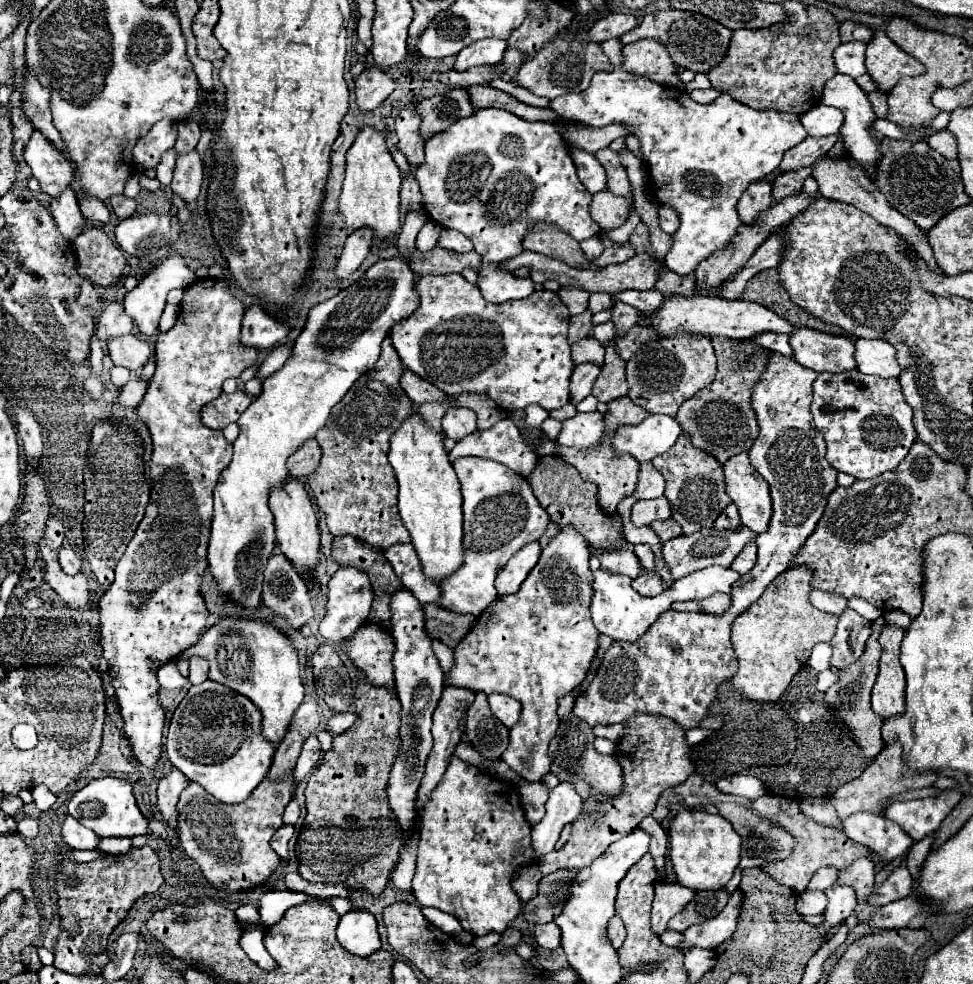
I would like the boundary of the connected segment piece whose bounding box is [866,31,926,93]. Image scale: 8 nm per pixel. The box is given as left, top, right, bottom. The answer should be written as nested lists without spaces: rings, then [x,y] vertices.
[[[876,31],[868,43],[866,69],[882,93],[888,93],[902,77],[916,77],[926,71],[912,55],[892,43],[884,31]]]

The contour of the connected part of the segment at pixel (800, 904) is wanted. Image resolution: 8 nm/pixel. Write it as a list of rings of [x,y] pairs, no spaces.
[[[806,889],[802,895],[798,895],[796,911],[800,915],[820,915],[826,907],[826,895],[818,889]]]

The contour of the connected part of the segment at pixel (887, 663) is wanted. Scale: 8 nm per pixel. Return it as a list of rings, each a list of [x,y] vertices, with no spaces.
[[[884,625],[878,643],[882,645],[882,657],[880,657],[880,673],[876,677],[876,683],[872,687],[872,711],[878,713],[882,719],[890,719],[894,715],[904,713],[904,669],[898,661],[900,643],[904,639],[904,633],[896,631],[894,627]]]

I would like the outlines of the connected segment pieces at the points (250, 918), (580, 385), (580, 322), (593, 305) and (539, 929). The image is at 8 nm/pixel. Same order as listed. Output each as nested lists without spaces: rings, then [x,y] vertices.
[[[242,905],[236,909],[236,917],[240,921],[248,921],[248,923],[258,923],[260,921],[260,915],[258,915],[258,909],[254,909],[252,905]]]
[[[582,363],[574,367],[572,383],[570,383],[570,403],[580,403],[584,397],[590,395],[596,377],[600,375],[600,367],[592,363]]]
[[[584,311],[584,313],[576,315],[576,317],[572,317],[570,319],[570,335],[568,335],[570,345],[584,339],[588,335],[588,331],[590,331],[590,325],[592,325],[592,313],[590,311]]]
[[[592,293],[592,295],[590,295],[590,311],[592,311],[592,313],[611,308],[613,304],[613,298],[608,293]]]
[[[554,921],[544,923],[544,925],[536,925],[534,937],[536,937],[536,943],[544,949],[554,951],[554,949],[560,947],[560,927]]]

